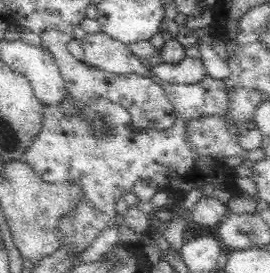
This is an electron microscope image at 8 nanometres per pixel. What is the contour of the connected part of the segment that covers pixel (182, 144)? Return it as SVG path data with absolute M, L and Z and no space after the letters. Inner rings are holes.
M101 30L87 33L81 44L82 63L87 68L114 76L136 74L158 83L172 103L176 119L173 127L166 130L137 127L133 125L131 114L121 104L97 95L91 95L85 102L66 93L61 104L45 104L42 107L41 129L22 153L21 160L43 183L67 184L77 189L73 209L57 220L56 234L62 249L72 257L81 255L103 231L115 227L116 203L125 193L131 193L137 181L150 181L158 191L168 190L178 196L205 185L230 191L233 196L240 194L229 166L219 163L217 154L197 154L191 148L187 134L189 121L203 117L222 119L233 139L243 137L251 127L232 117L232 97L223 80L206 76L199 82L164 81L145 69L143 60L127 44Z

